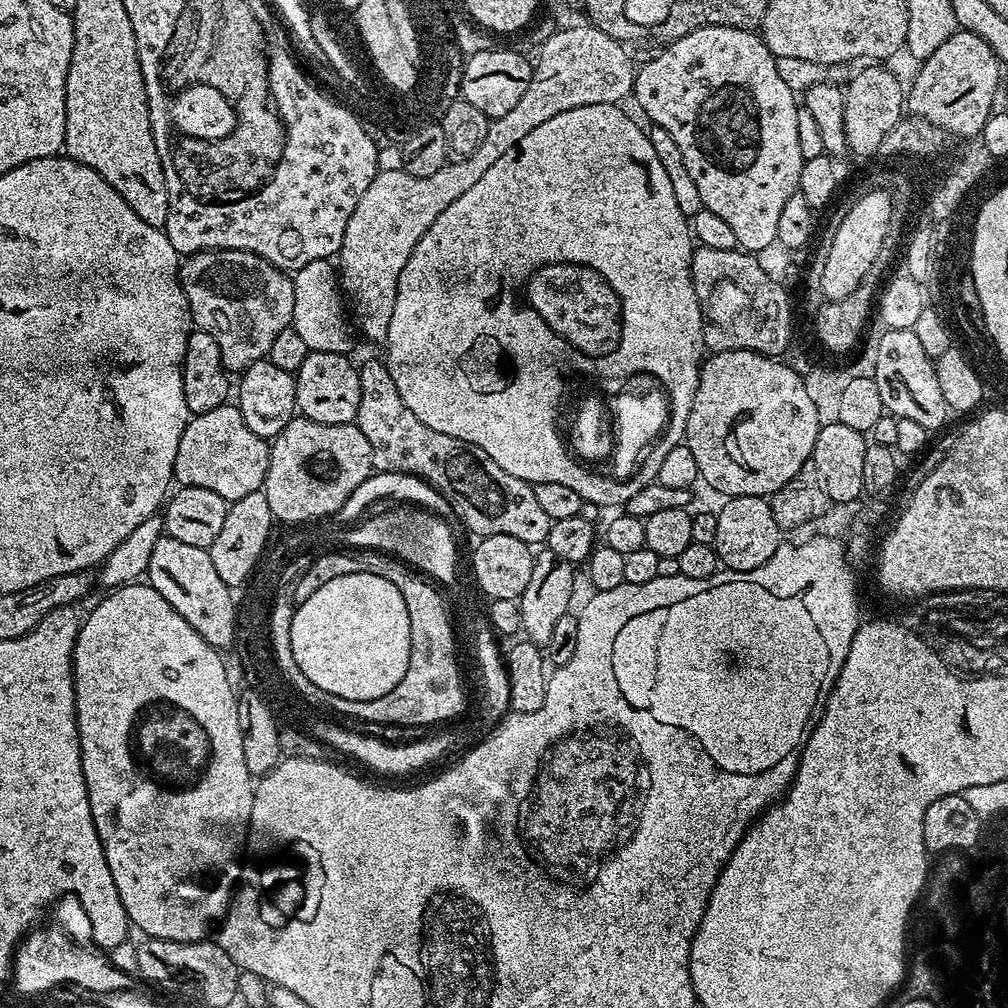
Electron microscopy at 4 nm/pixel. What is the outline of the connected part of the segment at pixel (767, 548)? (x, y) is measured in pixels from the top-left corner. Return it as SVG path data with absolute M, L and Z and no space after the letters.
M734 496L723 503L716 512L718 530L714 545L721 565L729 572L749 572L762 566L782 543L782 529L774 522L768 500L763 496Z

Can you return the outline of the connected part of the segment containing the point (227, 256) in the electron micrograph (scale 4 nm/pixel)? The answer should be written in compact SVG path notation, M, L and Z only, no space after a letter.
M209 248L206 252L196 252L187 257L180 266L180 285L186 294L192 323L199 331L211 334L222 350L222 362L229 373L240 374L254 362L265 359L274 343L274 338L293 323L294 286L293 277L278 266L266 262L253 252L230 250L229 248Z

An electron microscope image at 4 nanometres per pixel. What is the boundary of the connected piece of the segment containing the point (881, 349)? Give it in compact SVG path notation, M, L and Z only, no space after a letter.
M889 328L883 333L885 336L876 344L876 369L874 375L878 382L878 391L882 393L885 413L897 418L910 418L910 422L918 422L918 426L926 426L930 430L936 430L947 422L950 417L950 409L946 397L938 387L938 374L933 357L922 350L918 342L918 334L914 334L910 328Z

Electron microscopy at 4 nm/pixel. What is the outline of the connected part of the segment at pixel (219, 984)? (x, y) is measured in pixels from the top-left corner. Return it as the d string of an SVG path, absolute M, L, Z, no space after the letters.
M151 938L141 941L136 948L136 964L146 979L168 980L171 976L181 976L182 979L189 980L189 985L201 987L204 998L216 1005L225 1004L234 995L241 971L230 958L230 954L226 954L226 950L222 950L211 939L195 940L189 944Z

